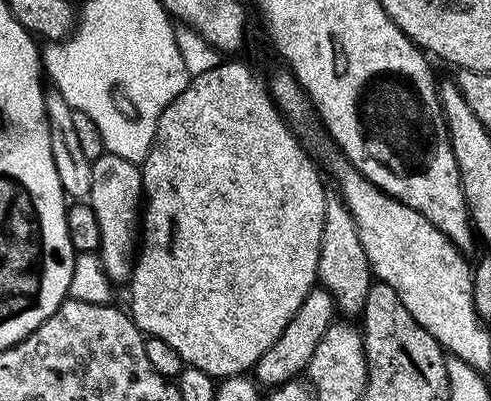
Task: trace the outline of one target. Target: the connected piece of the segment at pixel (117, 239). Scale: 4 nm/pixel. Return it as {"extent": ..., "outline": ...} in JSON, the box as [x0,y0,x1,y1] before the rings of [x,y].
{"extent":[88,154,143,284],"outline":[[[111,154],[100,155],[92,160],[91,169],[91,193],[88,202],[93,204],[95,217],[99,217],[99,233],[101,234],[101,249],[99,258],[101,267],[114,284],[124,284],[131,274],[131,260],[139,247],[139,208],[143,203],[141,189],[141,168],[136,163],[127,161],[123,157],[115,157]]]}

